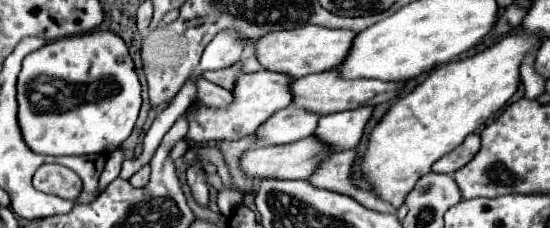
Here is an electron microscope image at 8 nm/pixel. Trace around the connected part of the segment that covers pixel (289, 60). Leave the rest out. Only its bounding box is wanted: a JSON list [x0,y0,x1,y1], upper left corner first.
[252,25,356,79]

